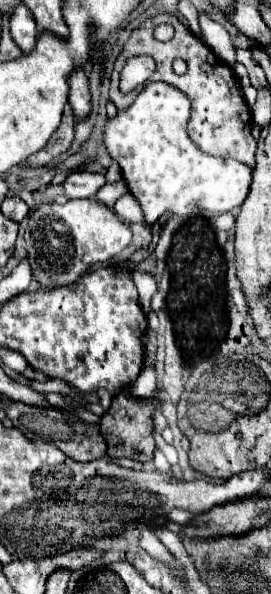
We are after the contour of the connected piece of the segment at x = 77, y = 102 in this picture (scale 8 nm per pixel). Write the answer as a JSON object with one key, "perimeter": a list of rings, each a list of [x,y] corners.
{"perimeter":[[[74,71],[70,75],[70,105],[74,109],[76,121],[84,119],[90,113],[90,91],[88,91],[88,77],[84,71]]]}

